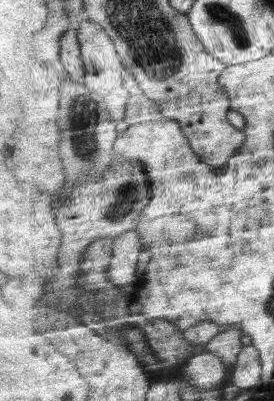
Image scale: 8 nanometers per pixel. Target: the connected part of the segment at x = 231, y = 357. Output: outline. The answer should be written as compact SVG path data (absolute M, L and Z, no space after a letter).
M230 325L224 333L217 335L204 347L203 351L217 353L224 360L227 367L229 367L230 373L226 381L224 381L224 385L231 383L232 370L239 360L239 355L245 348L245 346L242 345L242 337L244 337L244 334L245 331L243 331L241 325Z

